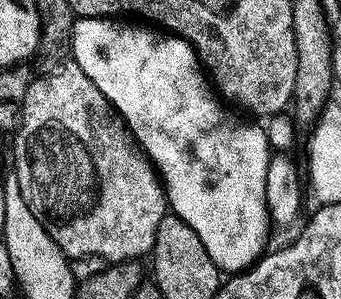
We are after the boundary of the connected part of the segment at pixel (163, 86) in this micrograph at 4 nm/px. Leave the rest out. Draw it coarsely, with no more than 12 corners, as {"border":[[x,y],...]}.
{"border":[[77,18],[70,55],[221,272],[265,254],[263,126],[196,50]]}

